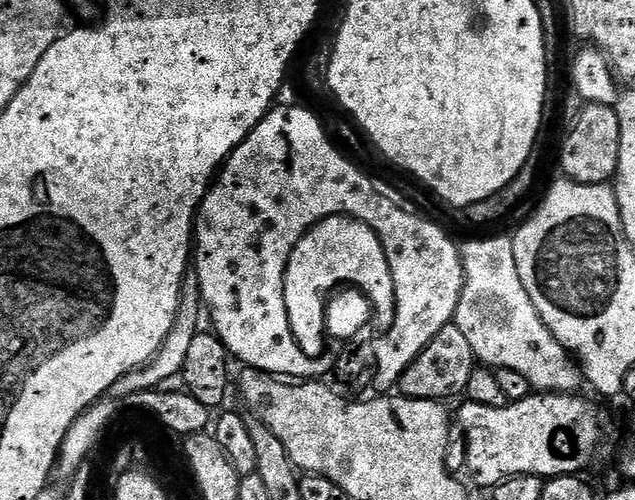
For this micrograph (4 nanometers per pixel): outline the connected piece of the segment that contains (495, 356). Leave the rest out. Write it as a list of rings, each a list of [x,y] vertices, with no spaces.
[[[507,234],[497,235],[494,239],[473,239],[470,243],[461,243],[461,264],[465,270],[463,293],[459,297],[456,324],[463,329],[463,337],[467,337],[474,356],[490,369],[502,367],[515,369],[537,393],[577,393],[582,390],[583,376],[576,359],[569,350],[547,329],[547,325],[539,317],[535,309],[535,301],[527,297],[527,289],[523,289],[523,277],[519,277],[519,265],[515,265],[515,249],[513,240]]]

